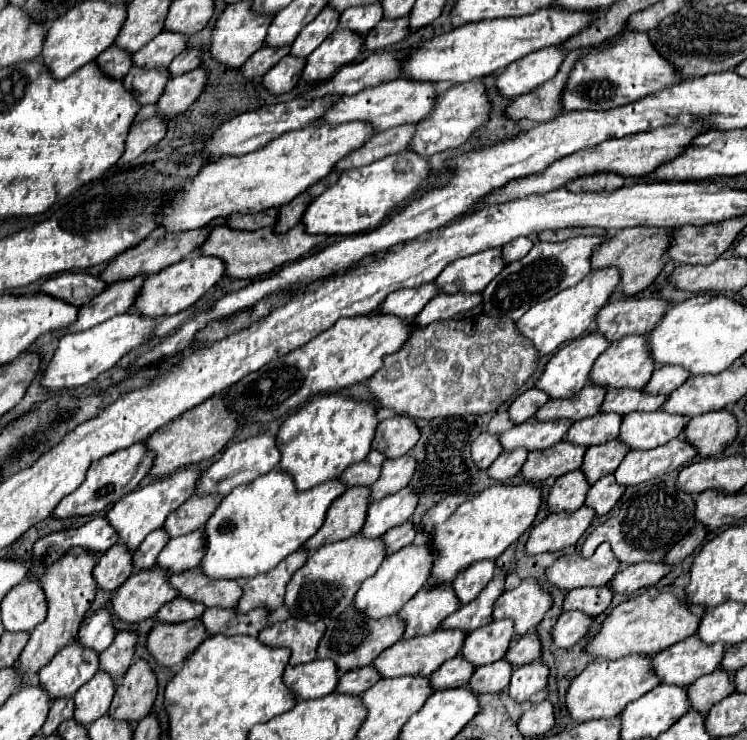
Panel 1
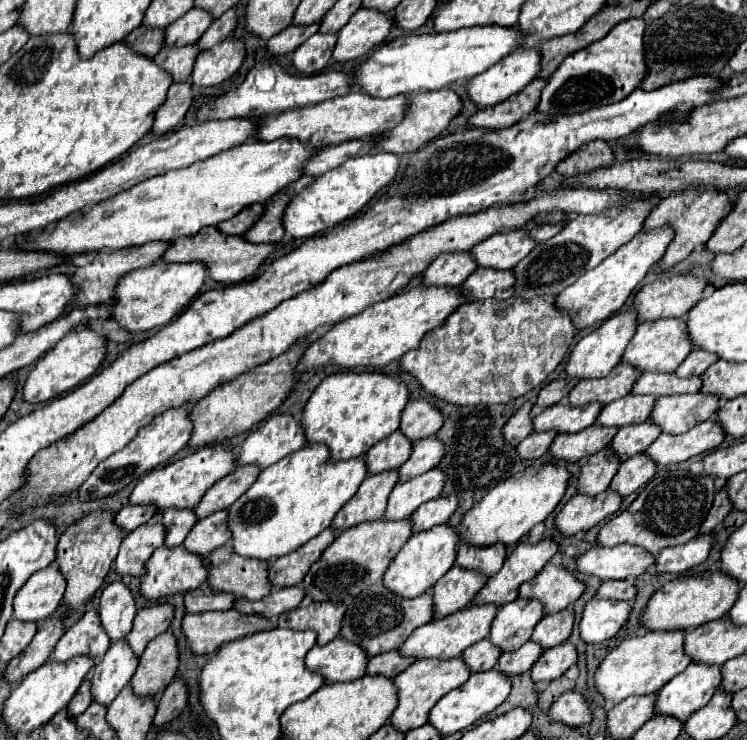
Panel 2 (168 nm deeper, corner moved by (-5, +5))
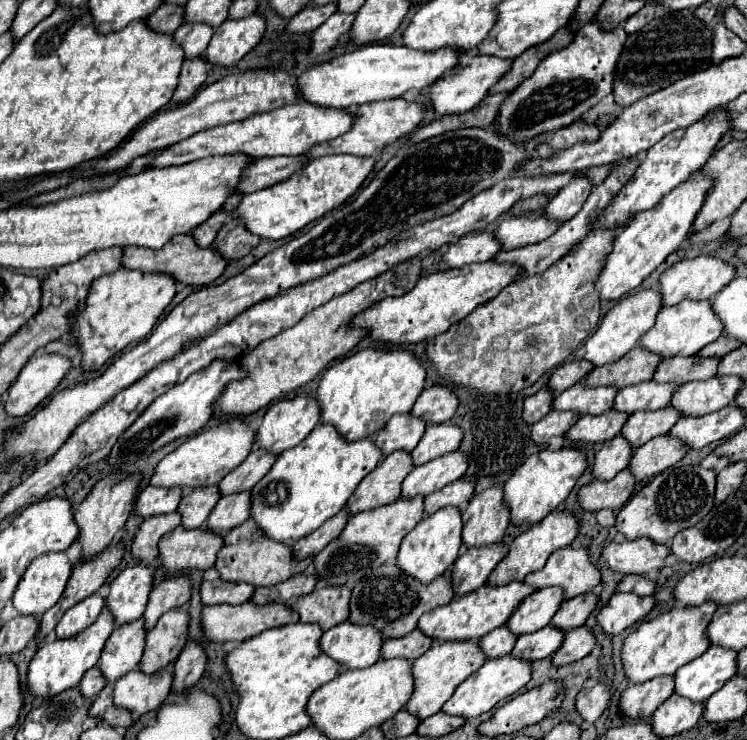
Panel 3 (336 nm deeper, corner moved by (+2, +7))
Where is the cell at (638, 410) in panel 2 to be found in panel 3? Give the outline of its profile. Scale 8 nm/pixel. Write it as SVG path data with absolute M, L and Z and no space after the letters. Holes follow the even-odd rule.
M644 381L640 385L620 389L614 399L612 409L620 411L620 413L628 413L628 415L632 415L636 411L656 411L656 409L668 405L672 391L676 391L674 383Z

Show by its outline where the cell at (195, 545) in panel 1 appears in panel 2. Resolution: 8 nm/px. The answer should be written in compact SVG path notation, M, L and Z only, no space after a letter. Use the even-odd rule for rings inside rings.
M215 511L213 515L201 519L185 539L185 547L191 553L199 553L207 557L213 549L229 543L231 529L227 529L227 511Z

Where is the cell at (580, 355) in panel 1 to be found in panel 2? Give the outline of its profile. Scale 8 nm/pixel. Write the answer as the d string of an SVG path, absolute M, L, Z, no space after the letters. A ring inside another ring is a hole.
M633 309L613 313L601 327L597 327L597 329L591 331L589 335L585 335L585 337L575 345L575 349L573 349L571 355L569 355L565 373L567 373L569 377L577 377L577 379L595 379L595 377L605 377L605 375L609 375L611 369L613 369L615 365L619 365L619 361L621 361L621 357L623 357L623 353L625 353L627 343L629 343L631 337L635 335L635 329L637 329L637 313L635 313Z

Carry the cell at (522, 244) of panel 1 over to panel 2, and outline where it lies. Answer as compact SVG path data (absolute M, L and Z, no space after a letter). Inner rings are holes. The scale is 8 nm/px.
M543 223L543 225L537 225L531 229L531 237L539 243L551 239L555 233L559 233L559 229L563 229L565 223Z

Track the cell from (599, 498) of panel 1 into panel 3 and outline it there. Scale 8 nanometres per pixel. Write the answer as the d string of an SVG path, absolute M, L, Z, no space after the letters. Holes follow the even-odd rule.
M662 435L638 447L632 453L628 469L636 481L644 481L648 477L662 473L666 467L674 465L684 455L686 455L686 449L680 443L676 443L676 439L668 439Z

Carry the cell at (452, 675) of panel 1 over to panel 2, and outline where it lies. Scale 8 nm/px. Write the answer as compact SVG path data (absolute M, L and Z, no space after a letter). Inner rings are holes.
M483 639L475 645L471 645L467 649L467 653L463 653L463 661L469 665L469 669L475 671L489 671L497 665L499 657L501 657L501 649L497 645L493 645L489 639Z

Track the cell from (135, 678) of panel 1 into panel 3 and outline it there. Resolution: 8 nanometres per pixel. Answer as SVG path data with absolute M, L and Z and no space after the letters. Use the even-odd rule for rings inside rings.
M168 611L158 619L156 627L146 635L146 647L138 669L142 673L156 673L168 663L176 661L188 643L188 611Z

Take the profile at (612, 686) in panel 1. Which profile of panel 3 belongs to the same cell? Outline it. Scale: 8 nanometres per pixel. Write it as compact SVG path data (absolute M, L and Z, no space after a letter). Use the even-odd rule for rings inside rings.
M704 603L700 607L672 607L670 611L644 621L636 631L632 631L622 643L622 665L624 675L630 683L640 685L654 677L674 675L682 665L700 657L708 649L708 639L704 639L704 627L712 619L716 603Z

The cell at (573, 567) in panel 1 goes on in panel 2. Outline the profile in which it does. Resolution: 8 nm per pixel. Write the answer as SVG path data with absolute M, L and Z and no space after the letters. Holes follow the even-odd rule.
M635 545L593 547L577 559L581 573L607 579L635 579L655 565L655 555Z

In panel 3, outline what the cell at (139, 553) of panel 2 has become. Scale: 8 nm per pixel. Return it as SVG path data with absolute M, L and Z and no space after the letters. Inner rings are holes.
M176 511L160 515L160 517L144 519L144 523L140 525L140 529L136 531L136 535L132 539L132 547L130 547L132 557L142 563L154 563L156 555L158 555L160 537L164 533L176 529L178 525L180 525L180 515Z

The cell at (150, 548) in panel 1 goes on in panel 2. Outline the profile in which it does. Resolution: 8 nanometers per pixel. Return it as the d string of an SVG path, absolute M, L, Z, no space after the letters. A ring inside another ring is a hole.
M165 509L161 521L167 527L165 545L181 545L199 519L195 517L193 509Z

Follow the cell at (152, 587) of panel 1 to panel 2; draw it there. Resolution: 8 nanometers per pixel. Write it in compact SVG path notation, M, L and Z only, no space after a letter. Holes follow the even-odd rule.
M161 545L159 549L155 549L155 553L151 555L151 559L147 563L147 575L141 581L141 593L149 601L159 601L173 593L185 593L185 591L197 589L207 579L207 575L209 573L205 567L205 559L201 555L187 551L183 545L179 545L179 547Z

